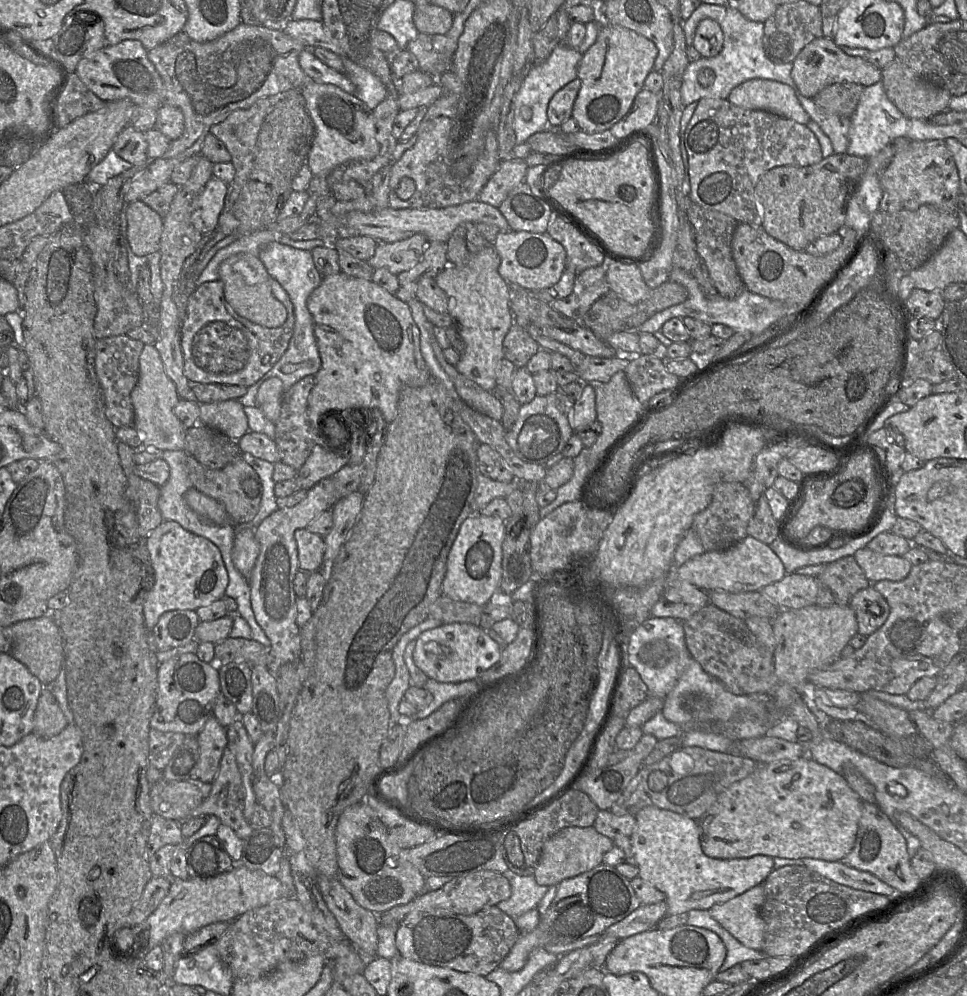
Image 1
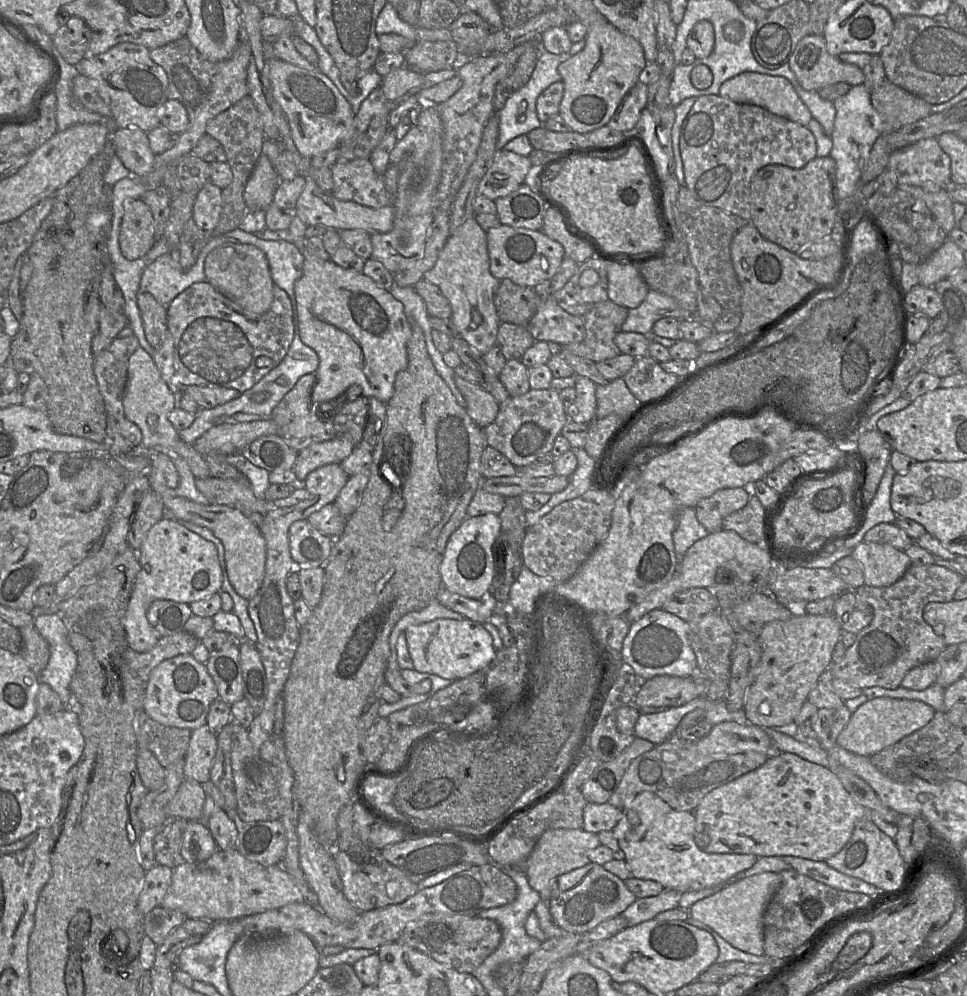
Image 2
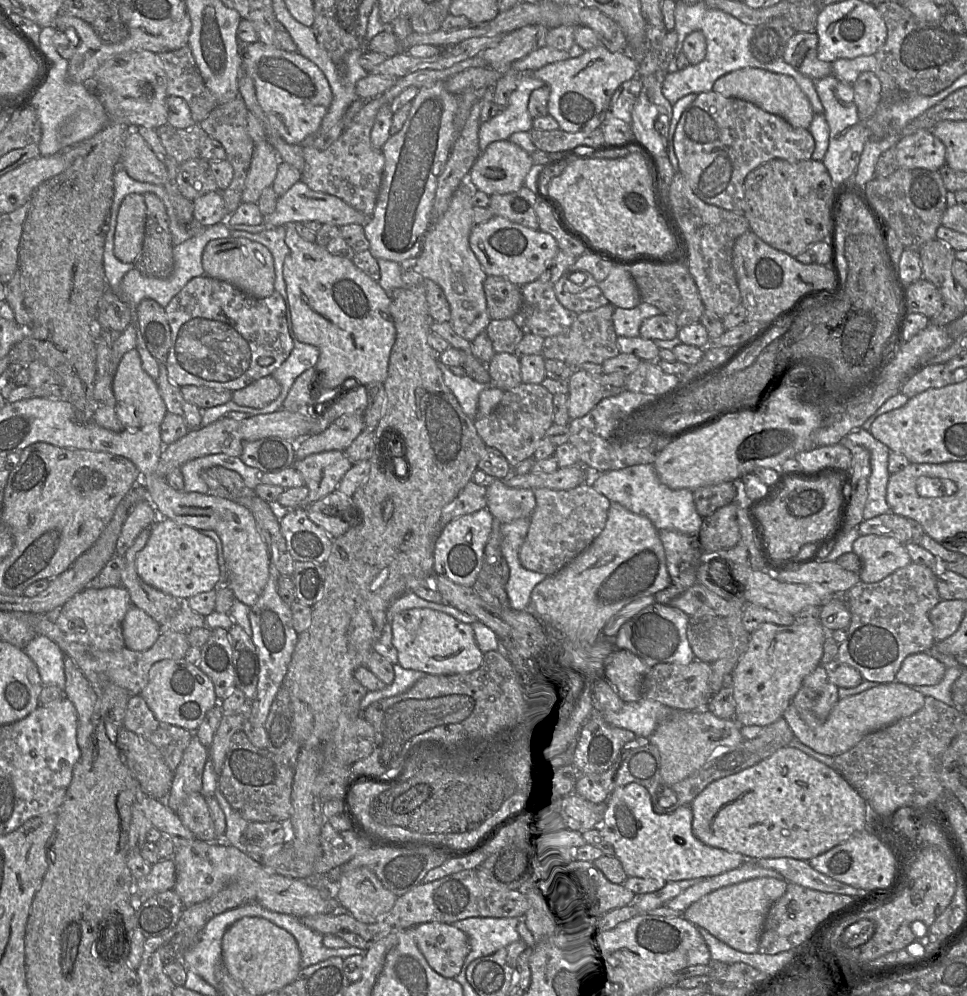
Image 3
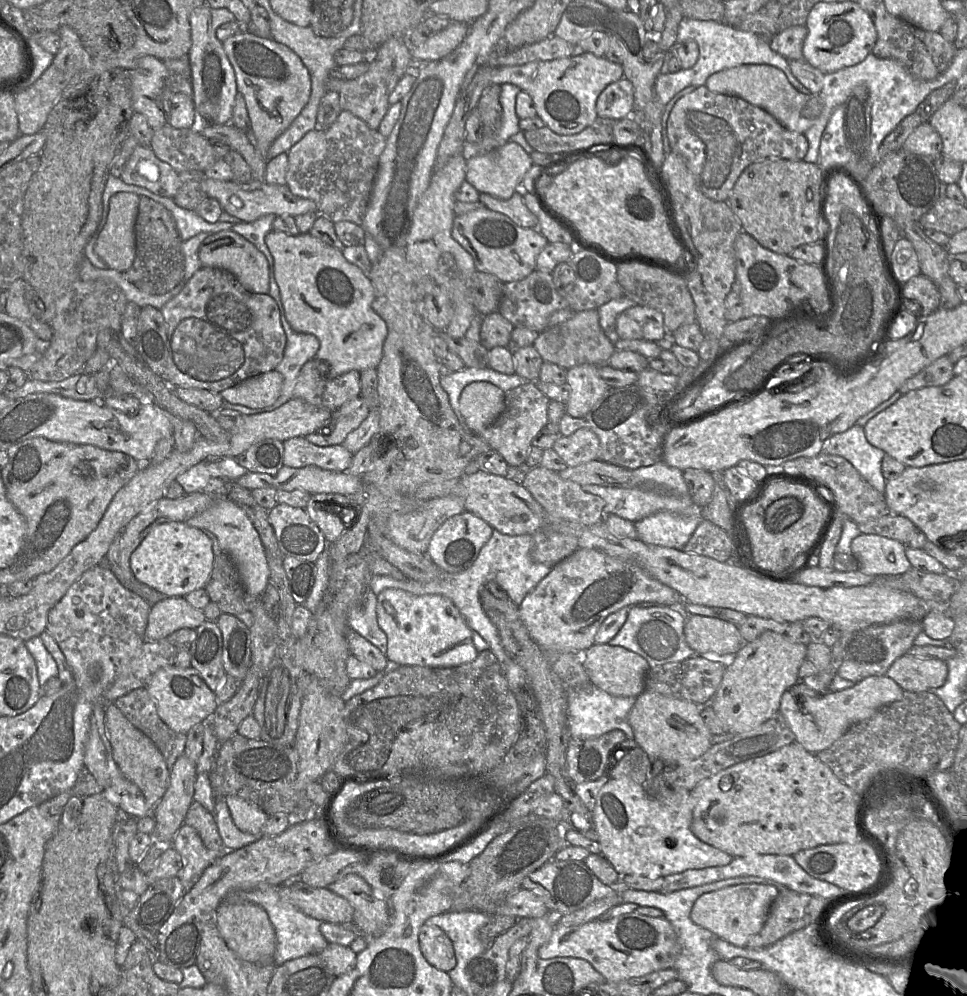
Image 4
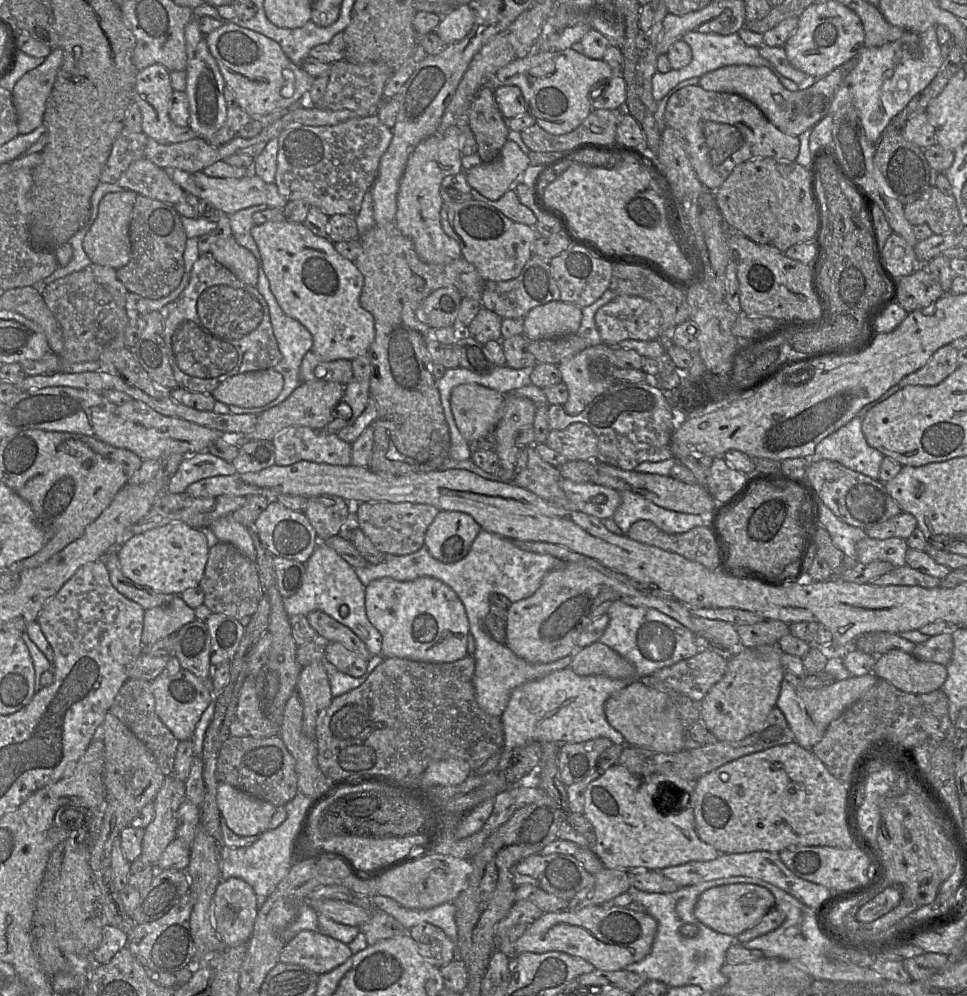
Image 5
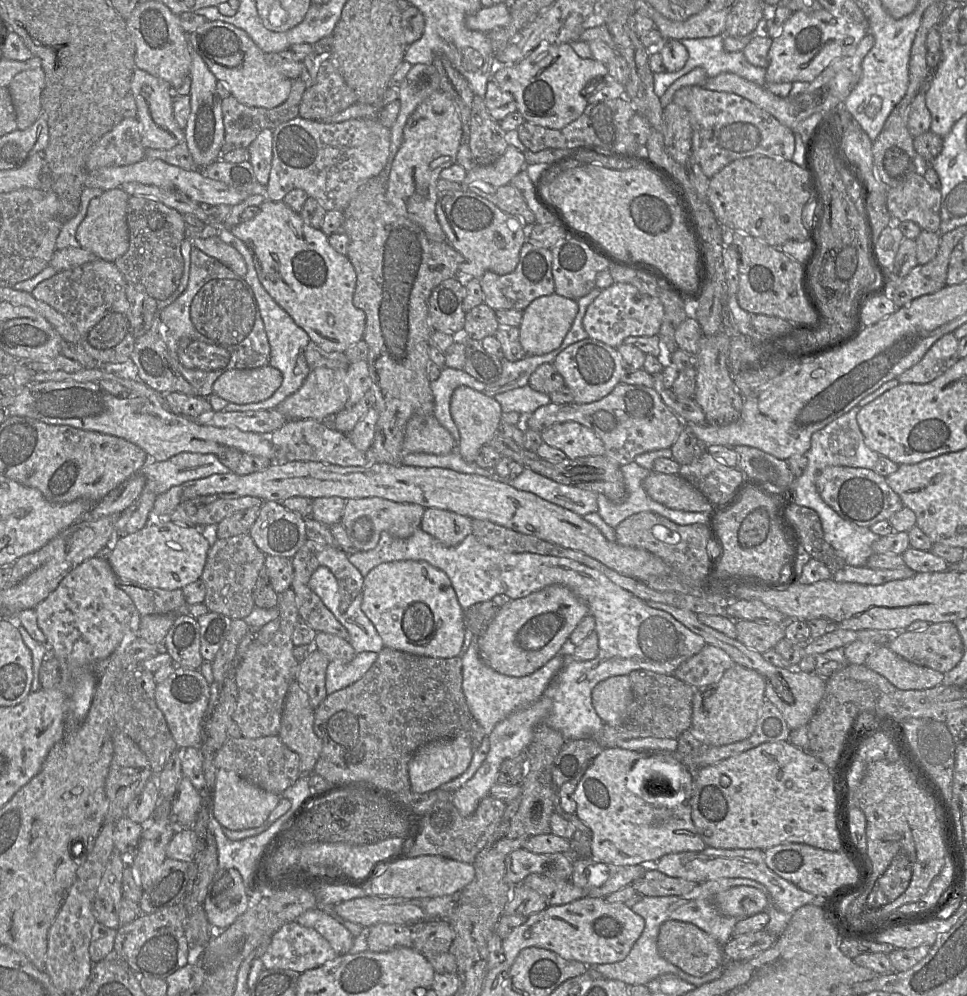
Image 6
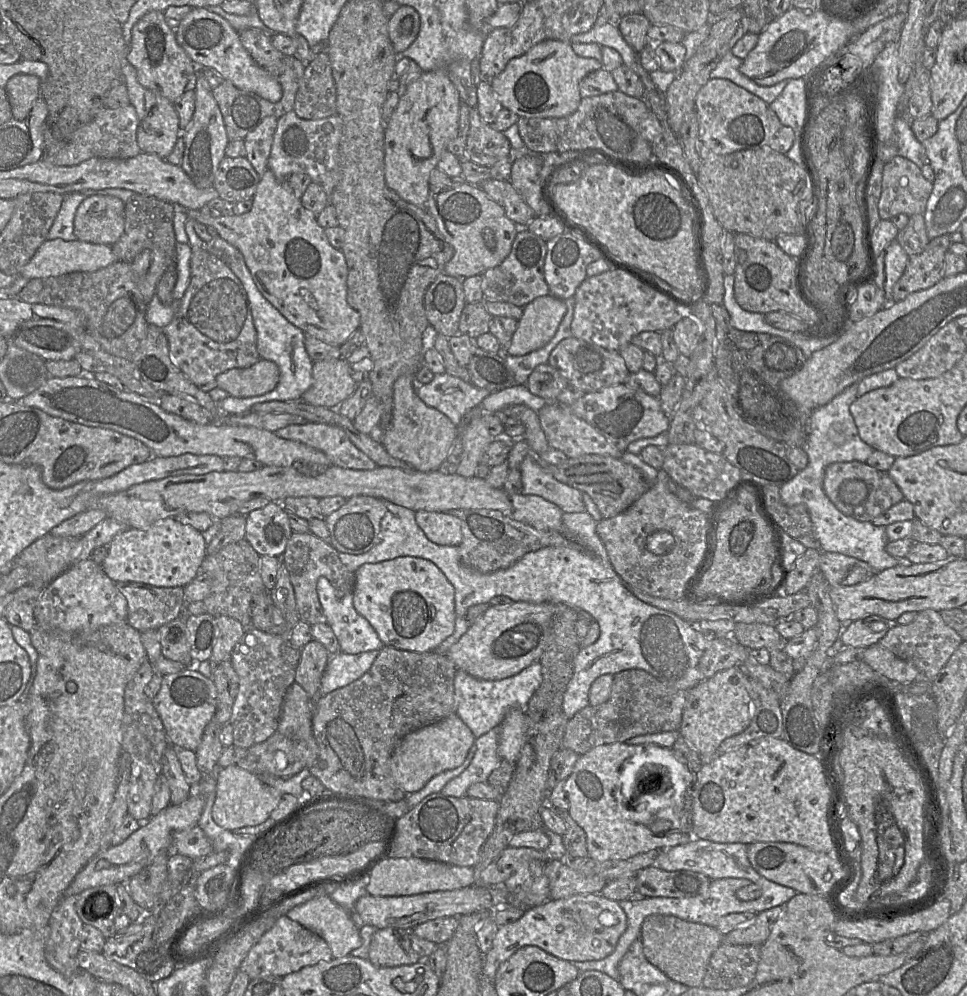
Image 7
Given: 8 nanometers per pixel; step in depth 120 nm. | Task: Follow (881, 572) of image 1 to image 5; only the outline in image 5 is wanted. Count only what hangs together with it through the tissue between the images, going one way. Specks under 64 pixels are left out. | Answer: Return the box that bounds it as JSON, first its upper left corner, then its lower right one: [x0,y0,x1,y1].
[856,537,906,568]

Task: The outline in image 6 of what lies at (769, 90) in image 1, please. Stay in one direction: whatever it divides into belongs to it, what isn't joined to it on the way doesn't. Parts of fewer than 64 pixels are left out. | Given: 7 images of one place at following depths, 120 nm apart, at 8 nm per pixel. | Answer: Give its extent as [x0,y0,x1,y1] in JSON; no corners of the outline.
[704,33,874,129]

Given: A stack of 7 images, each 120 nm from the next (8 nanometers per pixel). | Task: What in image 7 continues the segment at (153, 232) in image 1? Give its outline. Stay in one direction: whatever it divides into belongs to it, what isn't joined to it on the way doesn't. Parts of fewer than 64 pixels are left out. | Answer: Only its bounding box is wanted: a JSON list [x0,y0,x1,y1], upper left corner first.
[74,196,125,246]

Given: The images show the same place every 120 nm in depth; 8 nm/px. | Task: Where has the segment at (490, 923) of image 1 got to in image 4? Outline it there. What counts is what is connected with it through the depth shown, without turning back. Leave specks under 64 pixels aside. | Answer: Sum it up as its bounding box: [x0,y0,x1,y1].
[419,925,456,972]

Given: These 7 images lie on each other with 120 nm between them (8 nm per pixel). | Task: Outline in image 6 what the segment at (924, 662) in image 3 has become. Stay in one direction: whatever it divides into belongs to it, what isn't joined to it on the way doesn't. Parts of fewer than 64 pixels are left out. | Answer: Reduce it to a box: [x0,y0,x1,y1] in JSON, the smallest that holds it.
[863,646,945,690]

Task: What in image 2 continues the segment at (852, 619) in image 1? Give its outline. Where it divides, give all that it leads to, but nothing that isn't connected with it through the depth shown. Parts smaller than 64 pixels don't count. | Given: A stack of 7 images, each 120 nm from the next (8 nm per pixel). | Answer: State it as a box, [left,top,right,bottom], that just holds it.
[743,611,842,728]

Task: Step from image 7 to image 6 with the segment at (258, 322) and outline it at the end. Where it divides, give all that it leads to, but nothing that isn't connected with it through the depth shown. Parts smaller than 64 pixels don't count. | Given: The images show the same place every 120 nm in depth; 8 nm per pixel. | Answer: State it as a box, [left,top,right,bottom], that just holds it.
[218,200,311,412]

